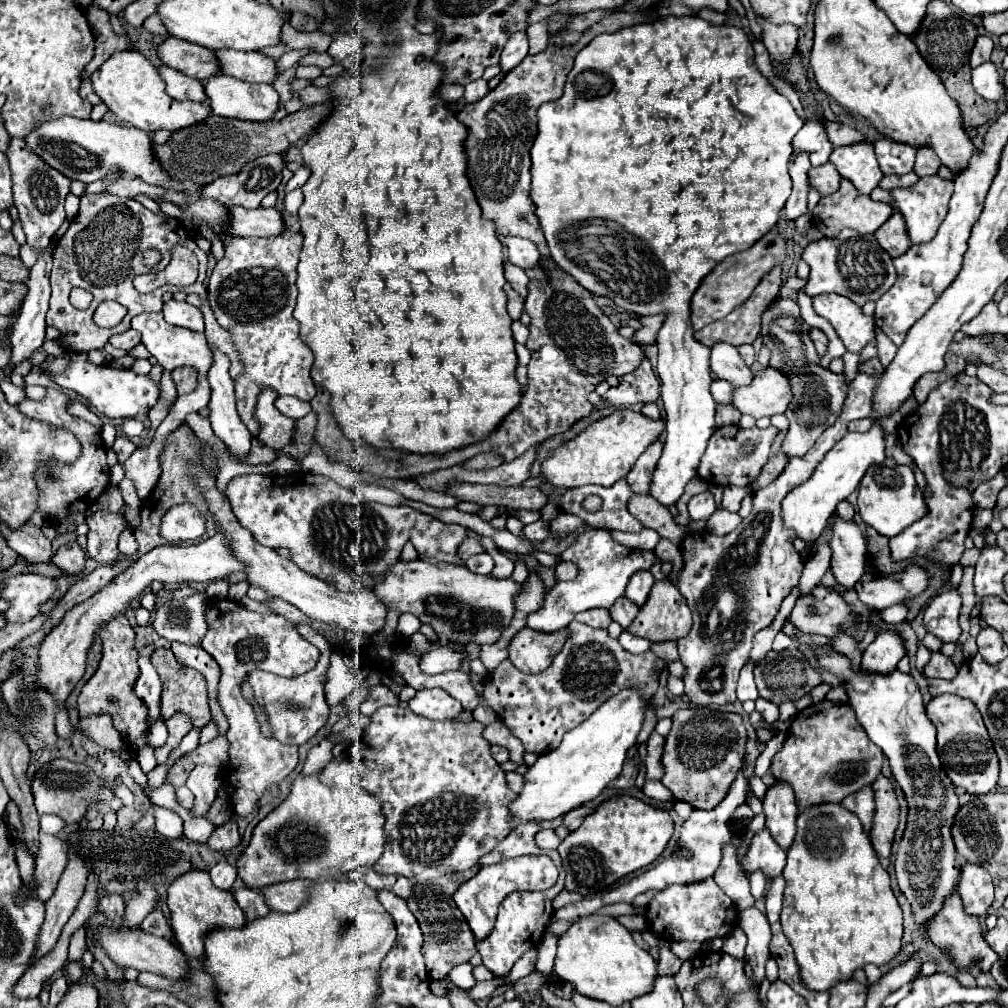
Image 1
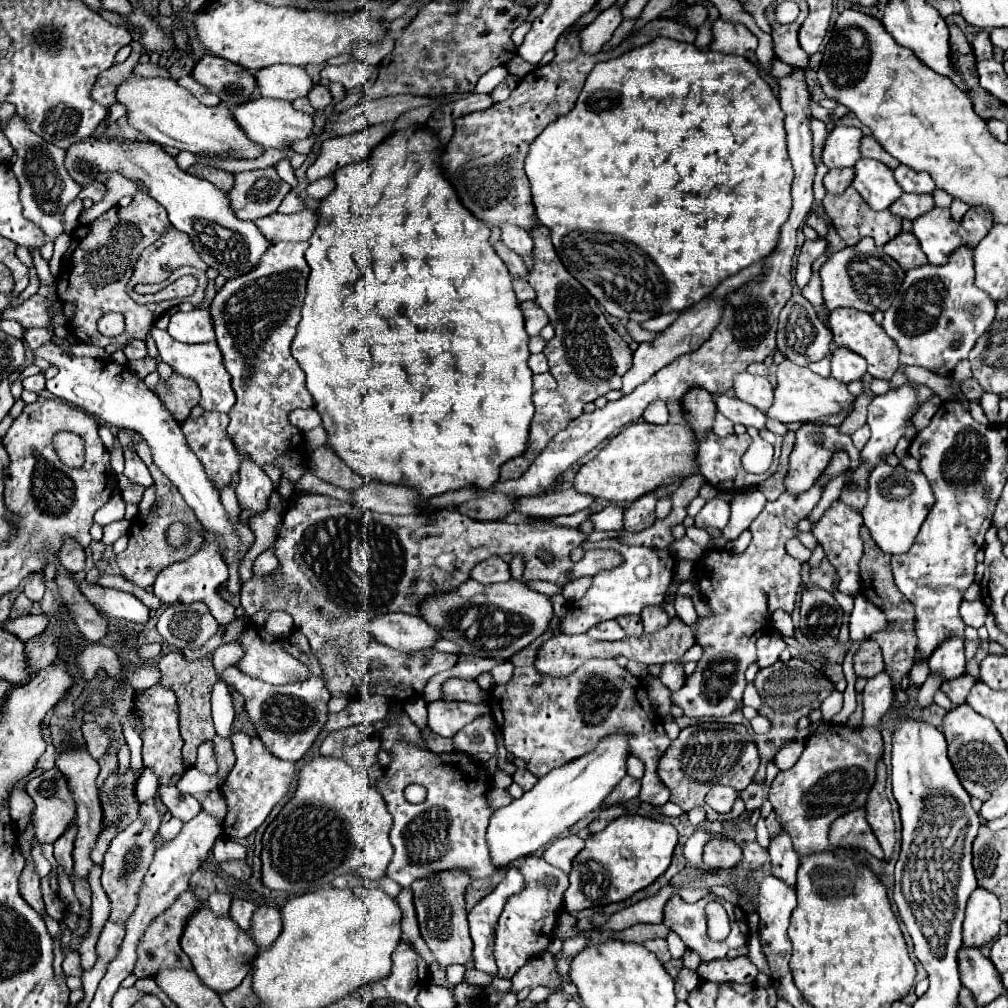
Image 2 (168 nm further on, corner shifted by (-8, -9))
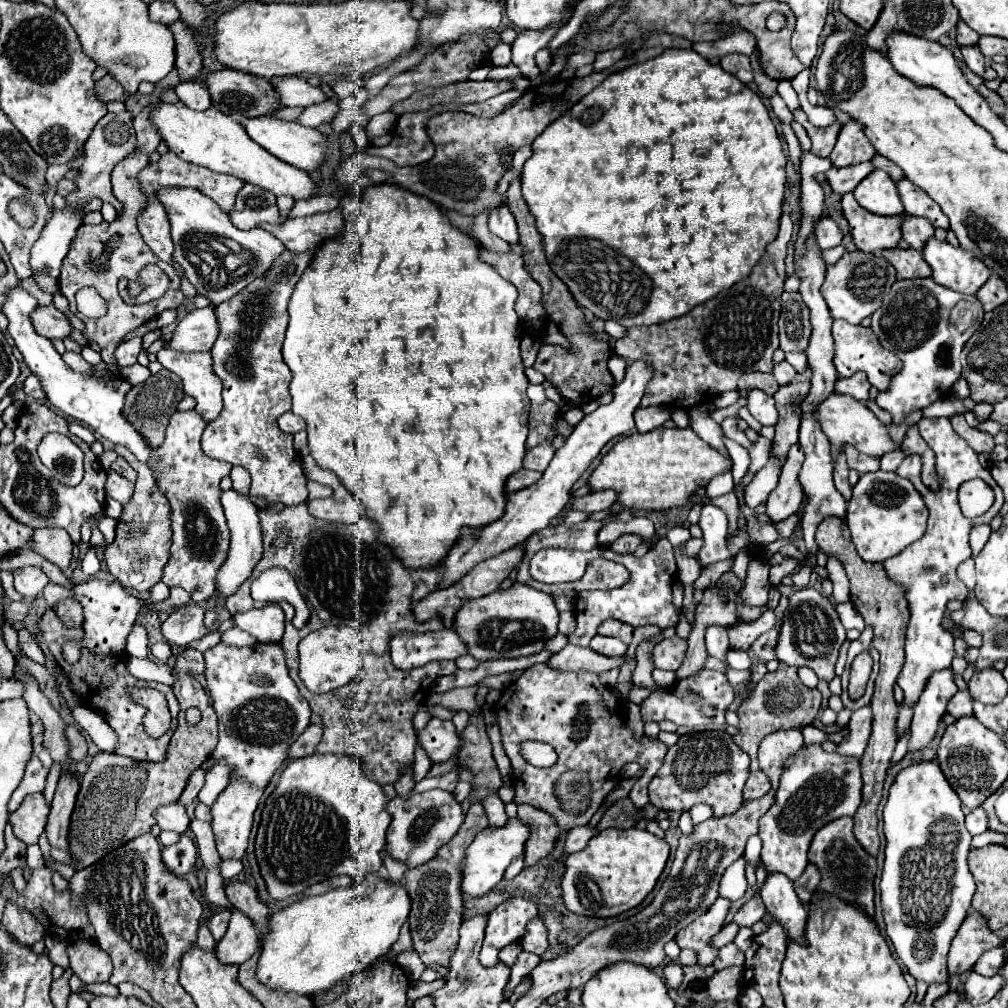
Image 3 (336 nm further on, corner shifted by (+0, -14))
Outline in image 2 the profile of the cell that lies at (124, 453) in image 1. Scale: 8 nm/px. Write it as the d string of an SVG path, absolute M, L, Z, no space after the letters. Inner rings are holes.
M126 447L124 449L124 459L126 459L126 469L124 469L126 477L130 477L132 481L136 481L142 487L150 487L154 483L150 471L146 467L146 463L136 455L136 451L132 451L130 447Z

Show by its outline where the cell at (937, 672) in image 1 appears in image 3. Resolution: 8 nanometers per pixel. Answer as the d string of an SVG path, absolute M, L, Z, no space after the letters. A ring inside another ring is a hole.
M960 690L954 694L954 698L948 702L948 714L952 714L954 718L962 718L962 716L974 716L972 710L972 698L968 690Z

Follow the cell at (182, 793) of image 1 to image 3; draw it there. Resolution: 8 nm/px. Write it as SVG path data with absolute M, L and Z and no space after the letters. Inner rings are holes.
M178 802L168 804L168 806L160 806L154 812L154 818L156 818L156 824L160 826L160 830L172 830L172 832L178 832L178 834L184 834L188 824L190 824L186 808Z

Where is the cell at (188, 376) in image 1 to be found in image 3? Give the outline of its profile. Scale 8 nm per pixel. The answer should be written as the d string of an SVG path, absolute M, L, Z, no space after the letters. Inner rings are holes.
M162 368L158 374L152 374L146 380L146 386L144 386L144 382L132 386L132 390L126 394L126 406L122 412L124 412L126 420L136 428L136 432L146 440L146 444L150 448L156 448L162 444L166 424L168 424L170 416L176 412L176 406L182 400L182 396L184 396L182 380L174 372Z

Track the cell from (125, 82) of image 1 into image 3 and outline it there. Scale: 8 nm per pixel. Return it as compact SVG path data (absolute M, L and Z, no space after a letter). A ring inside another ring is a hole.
M160 104L152 112L152 124L166 140L168 150L174 150L182 160L190 164L198 164L212 172L240 178L242 182L256 184L276 196L292 196L294 200L308 200L318 192L316 182L306 172L276 160L270 152L266 152L252 138L248 138L246 130L238 122L234 122L230 116L216 108L196 112L184 104Z

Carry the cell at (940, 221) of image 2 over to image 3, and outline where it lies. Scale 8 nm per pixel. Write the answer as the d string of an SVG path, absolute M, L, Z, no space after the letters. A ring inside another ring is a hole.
M936 238L926 242L922 256L932 266L934 282L962 294L976 294L990 278L988 268L974 254L954 248L948 242L938 242Z

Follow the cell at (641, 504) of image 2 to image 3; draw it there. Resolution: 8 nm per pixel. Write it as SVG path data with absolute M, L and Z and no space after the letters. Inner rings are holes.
M626 534L626 536L618 538L618 540L610 546L610 550L614 550L616 554L634 554L634 550L636 550L640 544L642 544L642 540L640 540L638 536Z

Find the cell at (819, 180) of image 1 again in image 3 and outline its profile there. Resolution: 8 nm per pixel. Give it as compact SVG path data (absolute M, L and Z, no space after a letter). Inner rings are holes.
M862 162L858 166L850 166L850 168L832 168L826 172L830 186L834 188L834 192L838 194L846 194L846 192L854 192L854 188L872 172L876 170L872 162Z

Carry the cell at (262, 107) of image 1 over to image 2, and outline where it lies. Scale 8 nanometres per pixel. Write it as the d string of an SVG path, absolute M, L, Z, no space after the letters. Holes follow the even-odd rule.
M252 95L250 101L238 105L234 109L234 121L238 123L238 127L244 131L246 137L250 137L250 141L262 145L262 147L274 147L274 149L282 149L284 143L292 145L296 139L306 139L312 135L312 117L296 111L292 107L290 101L282 101L282 99L270 99L270 97L262 97L262 95Z

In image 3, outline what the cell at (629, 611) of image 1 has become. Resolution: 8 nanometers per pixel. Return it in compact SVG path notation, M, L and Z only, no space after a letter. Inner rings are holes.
M606 620L598 628L598 634L600 636L614 636L614 638L622 640L624 644L630 644L632 632L634 632L632 626L626 626L624 622L618 622L618 620Z

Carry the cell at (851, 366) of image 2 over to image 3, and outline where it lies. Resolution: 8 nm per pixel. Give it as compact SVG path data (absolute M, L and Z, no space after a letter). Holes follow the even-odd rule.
M854 374L852 378L840 378L836 382L836 392L844 394L844 396L852 396L856 400L868 400L868 392L870 392L870 382L866 378L866 374Z

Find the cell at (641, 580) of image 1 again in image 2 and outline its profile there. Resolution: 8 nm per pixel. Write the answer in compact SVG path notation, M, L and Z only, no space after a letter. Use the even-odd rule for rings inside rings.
M646 605L640 613L642 623L644 623L644 633L654 633L658 629L662 629L668 623L668 615L660 605Z

